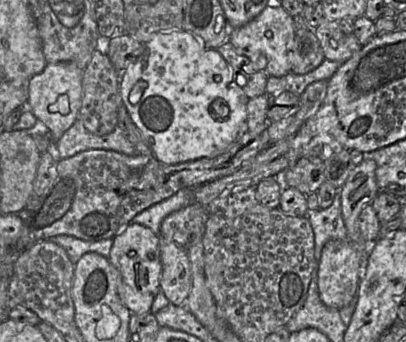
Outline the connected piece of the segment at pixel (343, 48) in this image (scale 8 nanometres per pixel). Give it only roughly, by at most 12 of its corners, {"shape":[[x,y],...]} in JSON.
{"shape":[[338,21],[314,32],[328,60],[343,63],[362,46]]}

